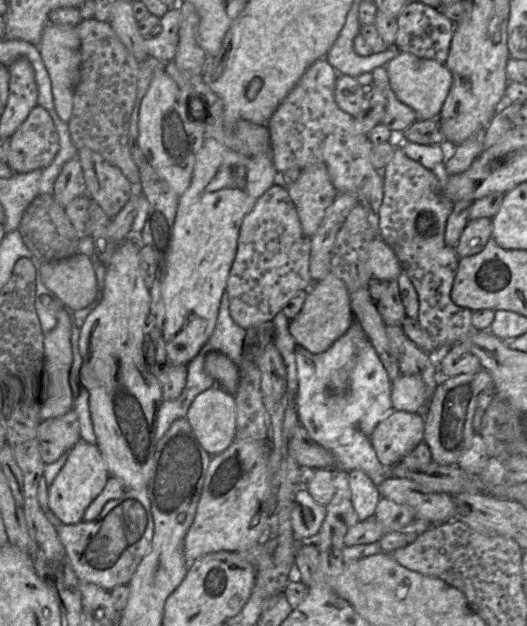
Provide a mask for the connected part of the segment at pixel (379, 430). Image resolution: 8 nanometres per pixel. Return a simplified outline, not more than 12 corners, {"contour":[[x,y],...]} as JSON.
{"contour":[[391,411],[370,435],[391,468],[424,441],[421,412]]}

